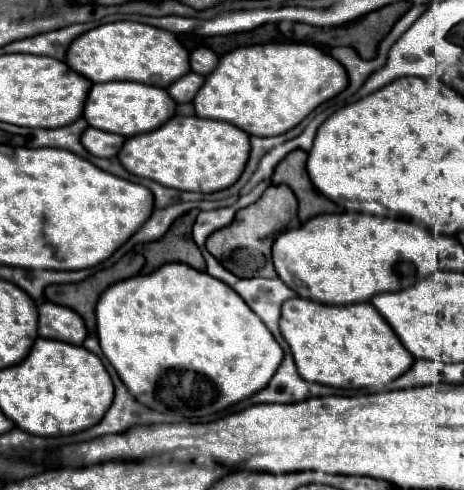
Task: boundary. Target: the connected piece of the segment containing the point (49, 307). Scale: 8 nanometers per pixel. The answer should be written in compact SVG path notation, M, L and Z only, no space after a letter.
M47 301L39 305L39 335L81 345L87 337L87 329L83 319L73 309Z

